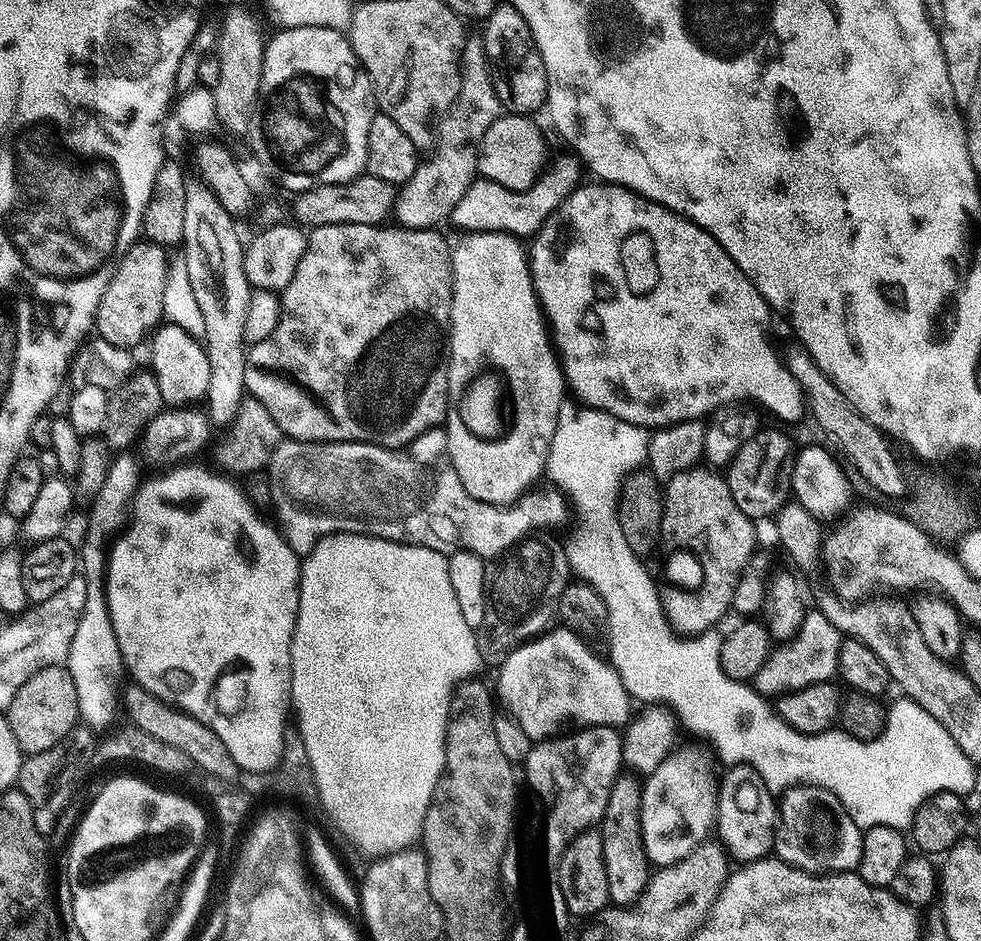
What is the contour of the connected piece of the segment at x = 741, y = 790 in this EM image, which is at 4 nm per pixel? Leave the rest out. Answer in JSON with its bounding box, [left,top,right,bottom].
[719,764,778,862]

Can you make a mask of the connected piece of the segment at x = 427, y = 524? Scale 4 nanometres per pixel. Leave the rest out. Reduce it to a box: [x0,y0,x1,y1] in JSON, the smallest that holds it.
[266,427,568,558]

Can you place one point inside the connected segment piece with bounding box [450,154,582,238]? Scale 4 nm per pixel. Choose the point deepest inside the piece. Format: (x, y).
(488, 206)

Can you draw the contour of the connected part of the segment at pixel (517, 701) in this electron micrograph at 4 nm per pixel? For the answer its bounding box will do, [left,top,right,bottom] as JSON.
[494,626,634,742]

